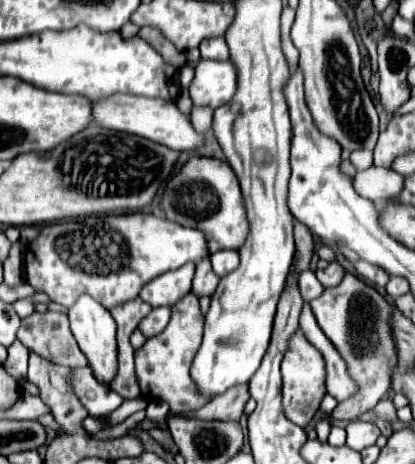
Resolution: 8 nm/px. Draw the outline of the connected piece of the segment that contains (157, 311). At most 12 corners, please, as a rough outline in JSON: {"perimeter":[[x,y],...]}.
{"perimeter":[[169,306],[153,308],[139,330],[147,338],[165,330],[171,318]]}

